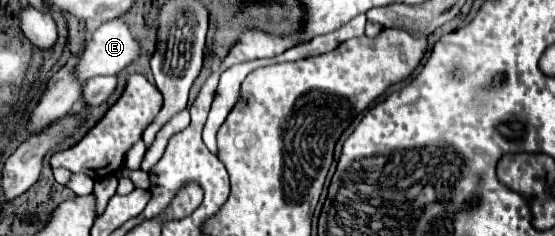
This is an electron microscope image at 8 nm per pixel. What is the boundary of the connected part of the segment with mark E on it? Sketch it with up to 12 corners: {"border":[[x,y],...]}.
{"border":[[125,19],[103,23],[77,65],[81,79],[117,75],[141,57]]}

